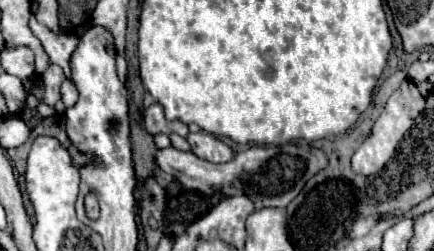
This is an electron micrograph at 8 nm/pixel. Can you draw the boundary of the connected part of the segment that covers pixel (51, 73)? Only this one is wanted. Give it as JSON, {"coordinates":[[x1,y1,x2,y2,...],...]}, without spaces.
{"coordinates":[[50,66,44,74,42,74,42,82,44,82,44,96,42,102,48,106,56,106,56,102,60,100,60,84,62,84,62,68,60,66]]}

